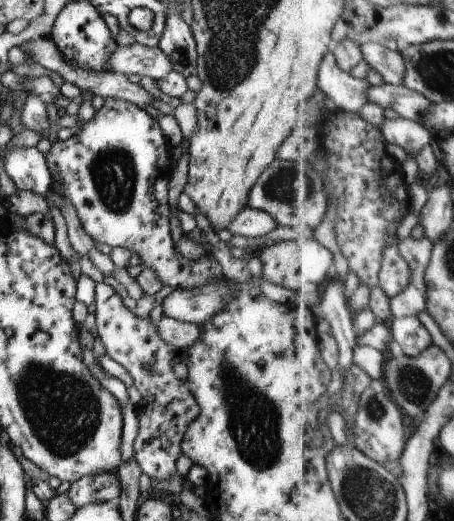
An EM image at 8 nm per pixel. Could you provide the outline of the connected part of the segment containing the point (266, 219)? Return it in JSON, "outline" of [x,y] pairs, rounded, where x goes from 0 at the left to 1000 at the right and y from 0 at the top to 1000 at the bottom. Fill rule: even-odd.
{"outline":[[[542,393],[518,413],[515,420],[500,428],[498,440],[513,453],[562,457],[575,455],[601,440],[615,440],[615,436],[588,409]]]}

